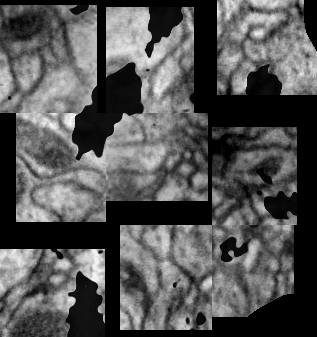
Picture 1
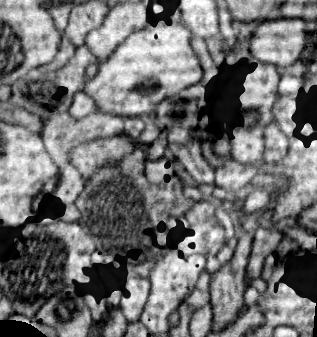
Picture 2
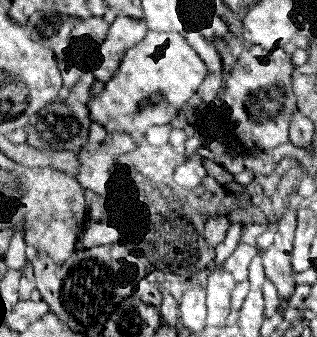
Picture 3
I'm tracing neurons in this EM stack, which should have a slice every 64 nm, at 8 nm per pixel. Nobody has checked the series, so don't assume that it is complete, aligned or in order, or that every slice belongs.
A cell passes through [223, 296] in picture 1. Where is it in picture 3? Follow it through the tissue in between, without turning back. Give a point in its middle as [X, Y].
[276, 261]

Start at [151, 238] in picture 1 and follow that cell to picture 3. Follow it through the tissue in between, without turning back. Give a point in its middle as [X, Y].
[193, 309]

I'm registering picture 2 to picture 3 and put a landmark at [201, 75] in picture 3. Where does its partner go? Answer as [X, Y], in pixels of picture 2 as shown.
[191, 76]

